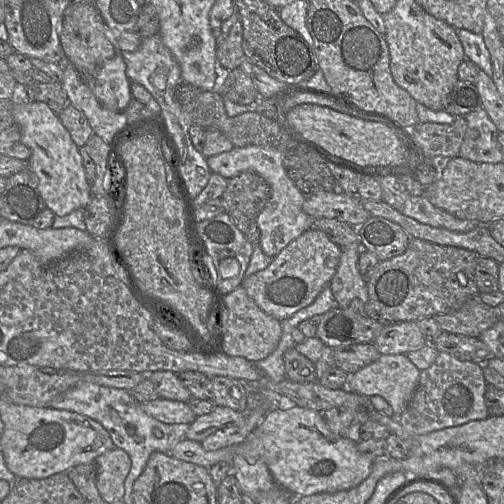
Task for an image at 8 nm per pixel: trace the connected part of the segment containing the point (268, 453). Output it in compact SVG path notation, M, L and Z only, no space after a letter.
M295 405L267 413L262 423L247 438L258 442L258 454L264 460L274 483L294 497L349 490L370 474L374 458L357 449L357 443L333 433L322 412Z

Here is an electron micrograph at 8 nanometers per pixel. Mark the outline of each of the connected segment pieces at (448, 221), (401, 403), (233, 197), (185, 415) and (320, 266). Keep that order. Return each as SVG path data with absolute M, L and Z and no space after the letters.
M424 195L409 196L400 213L422 224L445 228L454 232L468 232L487 223L478 220L463 220L434 206Z
M404 354L381 356L373 363L349 375L345 389L357 394L371 397L383 397L392 407L394 416L400 416L406 409L416 387L419 383L420 371Z
M244 171L228 179L221 199L225 212L241 212L255 219L271 197L269 184L256 172Z
M159 398L141 403L141 408L156 420L166 424L192 424L197 416L187 402Z
M309 228L274 256L267 268L245 277L242 287L261 310L282 321L314 302L320 292L330 284L340 257L340 246L332 242L323 231Z

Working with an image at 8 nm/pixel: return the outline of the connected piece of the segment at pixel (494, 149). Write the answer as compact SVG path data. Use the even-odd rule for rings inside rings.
M477 109L463 116L467 122L467 130L464 135L458 156L476 163L501 163L503 153L498 142L498 130L486 111Z

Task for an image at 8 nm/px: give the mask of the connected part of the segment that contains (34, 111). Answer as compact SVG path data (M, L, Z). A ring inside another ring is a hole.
M14 99L13 118L21 131L22 143L30 150L28 170L37 178L38 191L46 205L56 216L66 216L85 208L91 200L90 183L86 178L79 148L58 115L43 102Z

